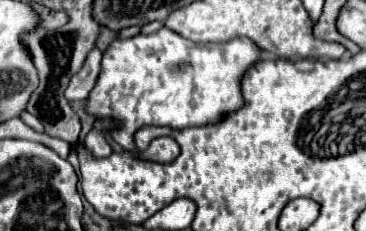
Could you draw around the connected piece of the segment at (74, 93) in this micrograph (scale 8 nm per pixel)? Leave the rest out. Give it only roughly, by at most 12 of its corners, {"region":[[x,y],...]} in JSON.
{"region":[[93,49],[81,71],[71,79],[65,95],[85,101],[93,89],[101,49]]}

